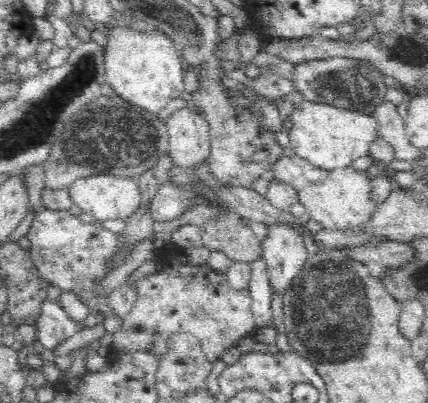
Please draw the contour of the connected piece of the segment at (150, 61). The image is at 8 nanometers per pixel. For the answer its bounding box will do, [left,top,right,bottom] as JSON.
[104,26,187,114]

